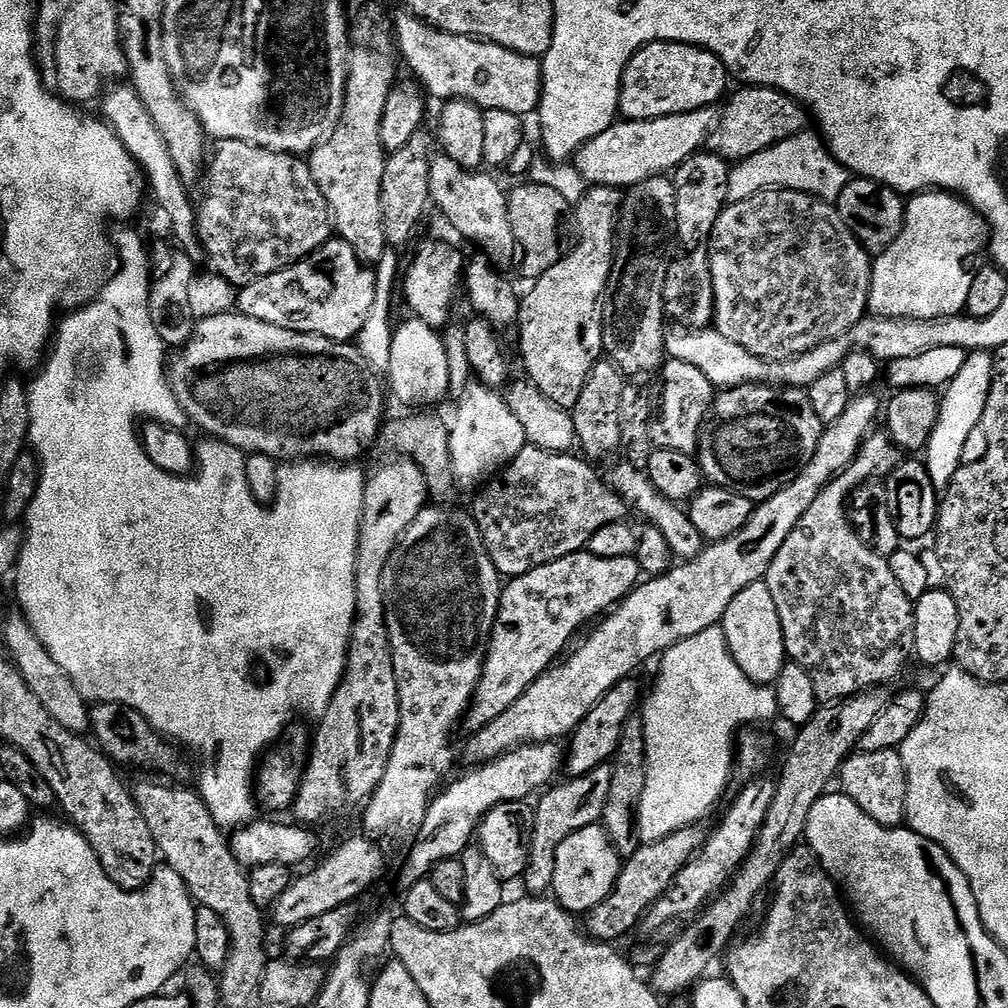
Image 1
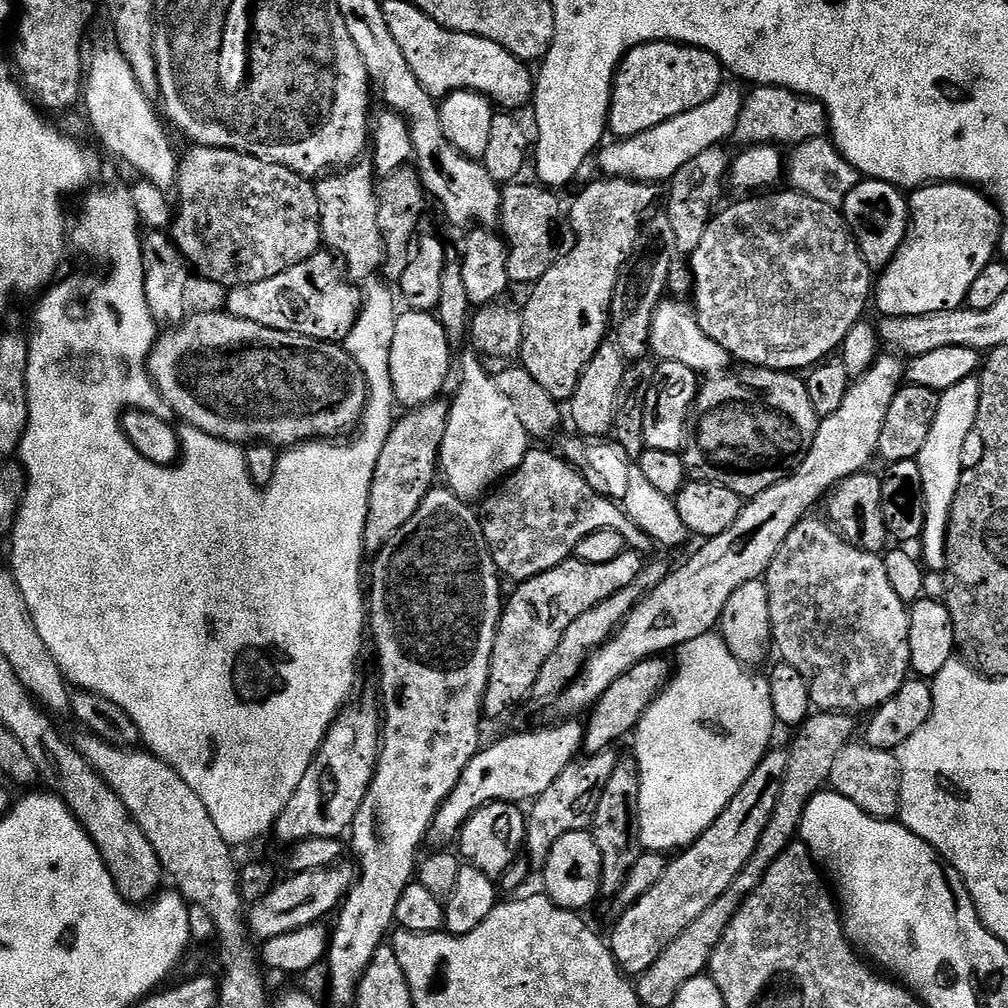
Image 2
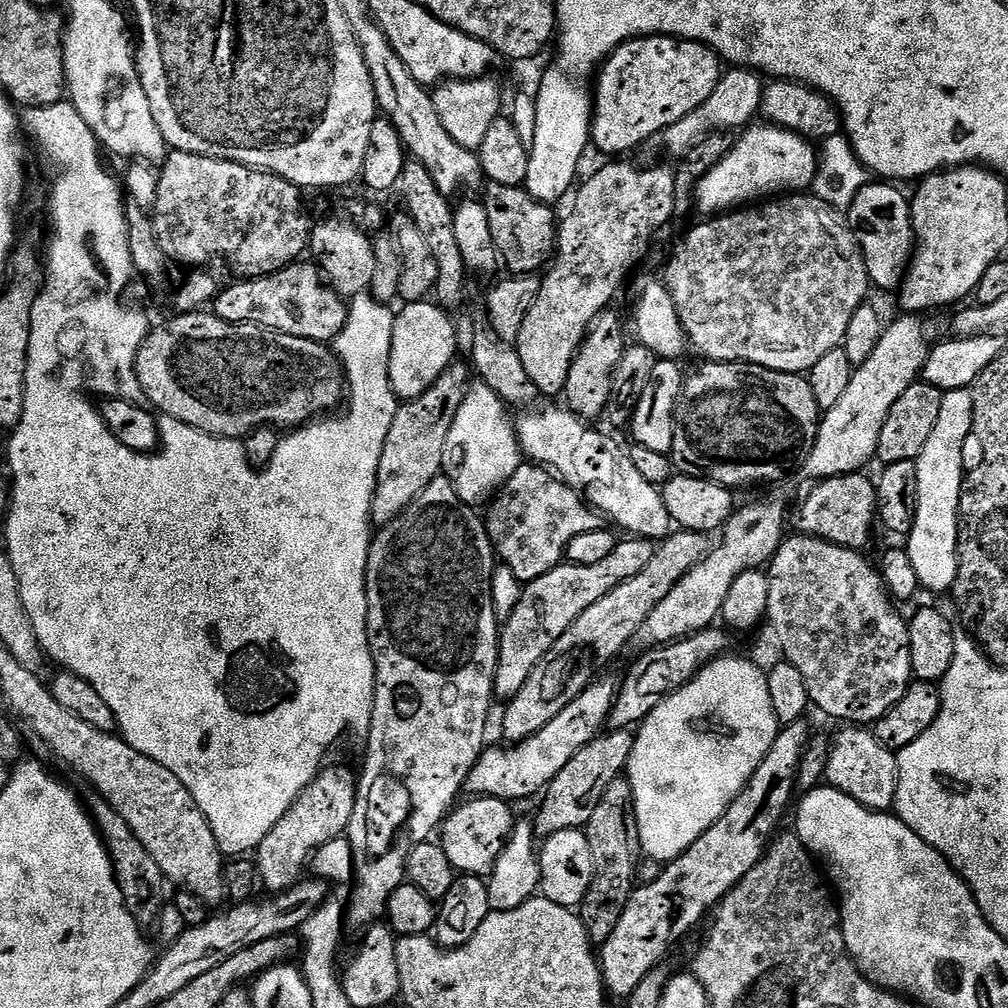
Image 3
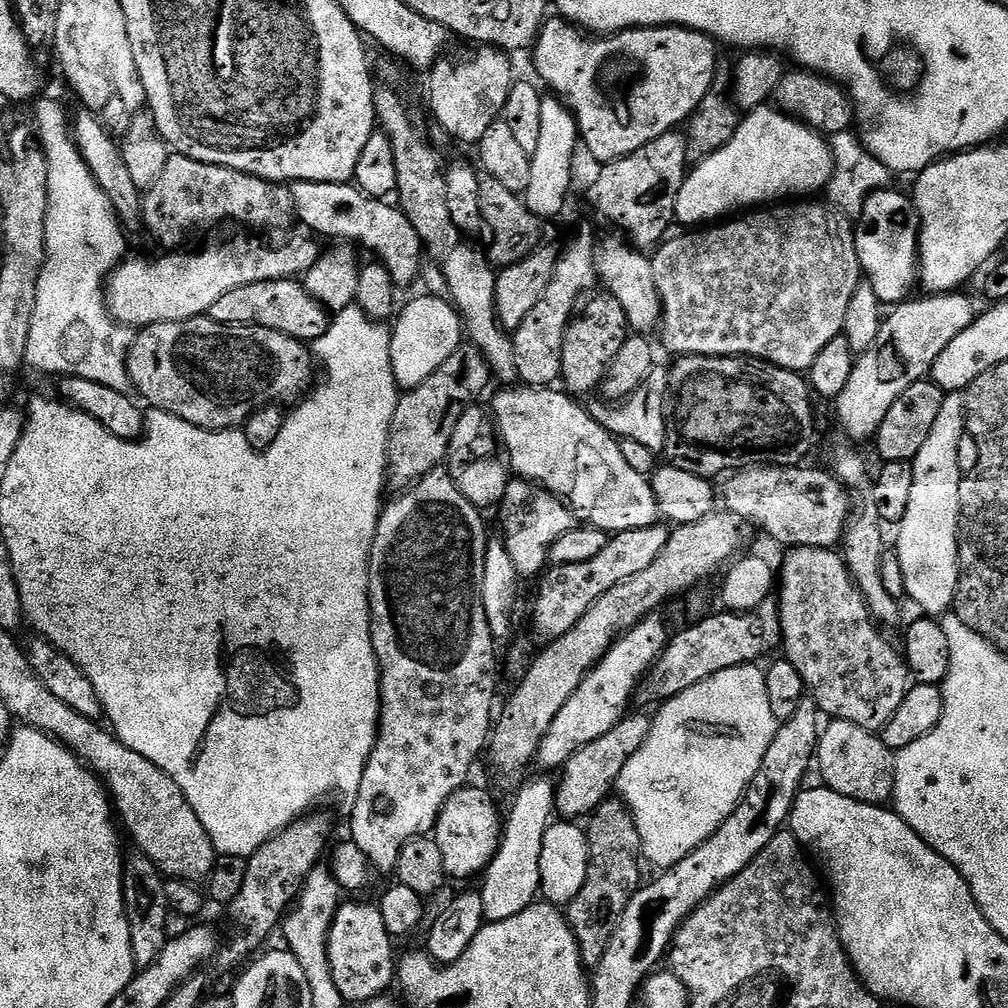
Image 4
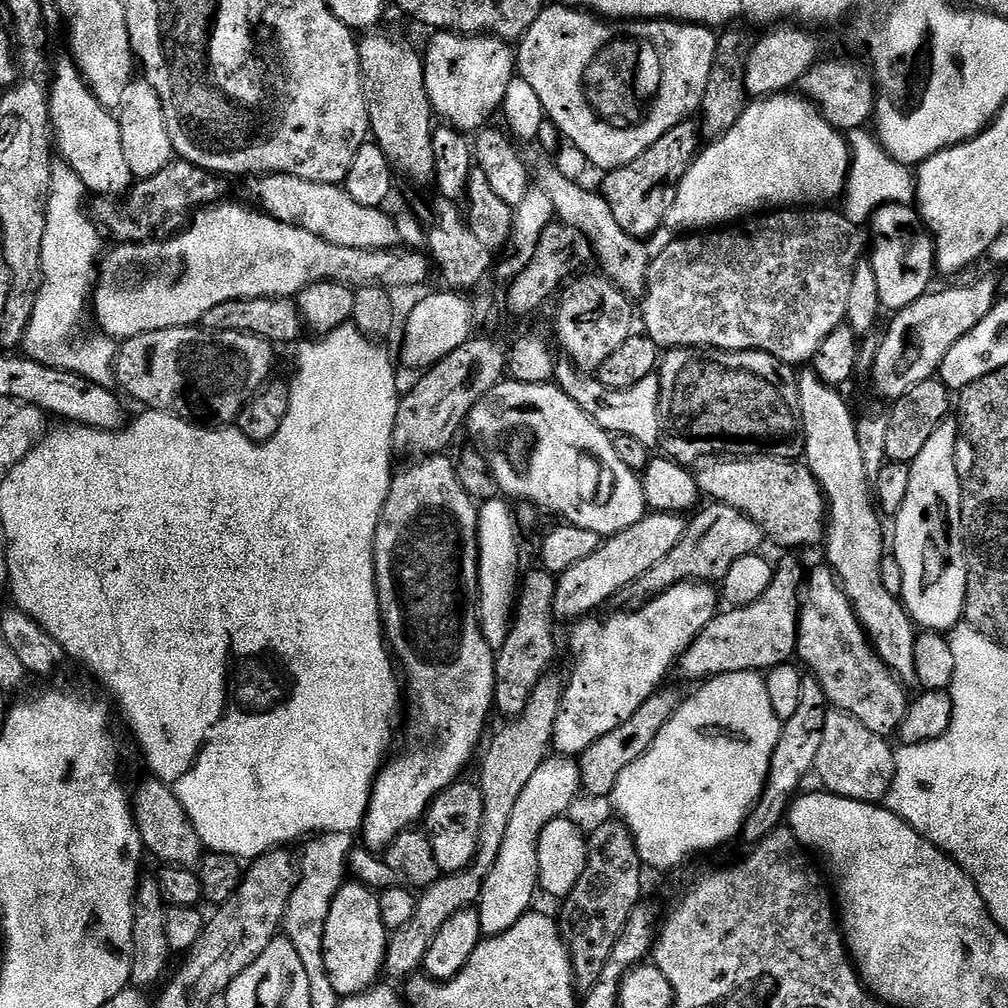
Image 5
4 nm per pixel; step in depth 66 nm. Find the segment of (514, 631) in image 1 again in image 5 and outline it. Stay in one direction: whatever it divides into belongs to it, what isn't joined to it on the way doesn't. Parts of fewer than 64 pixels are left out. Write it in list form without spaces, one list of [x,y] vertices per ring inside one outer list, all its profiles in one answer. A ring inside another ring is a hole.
[[[649,511],[641,520],[634,522],[626,530],[607,537],[600,543],[594,554],[575,562],[566,571],[556,576],[556,607],[557,617],[565,616],[568,622],[593,615],[595,608],[600,608],[611,596],[619,594],[623,588],[631,589],[650,566],[658,566],[678,542],[682,542],[686,520],[683,515],[675,512]]]

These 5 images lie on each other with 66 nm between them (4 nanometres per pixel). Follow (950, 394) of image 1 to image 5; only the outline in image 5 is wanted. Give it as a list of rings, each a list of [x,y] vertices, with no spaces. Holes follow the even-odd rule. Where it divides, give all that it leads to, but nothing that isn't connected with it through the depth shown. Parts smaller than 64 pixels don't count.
[[[955,419],[943,420],[930,434],[926,446],[914,458],[909,470],[909,486],[901,509],[895,514],[896,533],[891,533],[890,548],[896,557],[898,566],[902,566],[902,603],[908,610],[913,624],[921,629],[947,633],[964,620],[964,603],[966,602],[966,586],[968,585],[968,558],[964,554],[964,537],[961,533],[960,494],[962,478],[958,470],[954,470],[954,446],[961,439],[962,433]]]

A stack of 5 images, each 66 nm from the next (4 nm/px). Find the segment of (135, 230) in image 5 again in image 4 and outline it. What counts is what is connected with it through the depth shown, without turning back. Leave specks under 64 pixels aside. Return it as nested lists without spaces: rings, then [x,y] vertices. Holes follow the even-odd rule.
[[[179,154],[169,155],[166,166],[163,167],[162,174],[159,175],[158,180],[154,182],[151,188],[147,189],[142,196],[142,211],[144,214],[143,227],[149,228],[152,231],[152,236],[161,244],[161,249],[164,250],[176,250],[181,247],[180,244],[184,240],[184,236],[196,236],[199,232],[208,232],[215,224],[224,224],[229,220],[232,224],[245,224],[248,228],[261,228],[264,232],[276,232],[279,228],[288,228],[291,224],[294,224],[294,213],[292,211],[292,205],[290,203],[289,193],[286,191],[285,185],[280,182],[273,182],[271,180],[263,180],[257,176],[251,176],[245,172],[239,172],[238,170],[230,170],[226,166],[214,166],[210,162],[198,162],[194,158],[189,156],[182,156]]]

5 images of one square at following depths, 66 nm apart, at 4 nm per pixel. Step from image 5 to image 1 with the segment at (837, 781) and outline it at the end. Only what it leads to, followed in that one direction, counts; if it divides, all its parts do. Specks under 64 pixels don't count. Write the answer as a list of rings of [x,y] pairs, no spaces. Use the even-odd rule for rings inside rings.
[[[895,748],[877,752],[857,751],[840,766],[838,773],[839,791],[851,798],[856,805],[874,822],[883,828],[899,828],[905,823],[906,810],[906,770],[902,758]]]

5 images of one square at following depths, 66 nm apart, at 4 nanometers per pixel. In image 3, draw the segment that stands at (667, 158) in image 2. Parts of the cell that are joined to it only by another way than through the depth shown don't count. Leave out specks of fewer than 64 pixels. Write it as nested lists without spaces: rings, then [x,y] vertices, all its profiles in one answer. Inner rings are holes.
[[[729,67],[721,75],[720,84],[714,90],[714,94],[710,94],[710,98],[706,98],[706,102],[702,102],[702,106],[698,106],[698,110],[686,114],[686,118],[674,122],[674,126],[670,126],[665,132],[661,132],[658,143],[670,155],[676,156],[675,158],[682,158],[703,136],[721,130],[747,129],[755,121],[752,119],[757,119],[765,87],[766,84],[761,73],[753,72],[750,68]]]

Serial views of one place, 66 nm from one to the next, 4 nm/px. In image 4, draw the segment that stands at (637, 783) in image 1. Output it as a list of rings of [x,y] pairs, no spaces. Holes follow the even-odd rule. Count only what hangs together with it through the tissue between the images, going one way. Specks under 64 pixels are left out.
[[[609,798],[596,807],[596,811],[587,821],[586,835],[588,838],[586,882],[582,890],[578,890],[578,898],[574,898],[566,906],[566,915],[580,947],[580,956],[584,959],[585,969],[594,970],[598,962],[602,962],[602,954],[606,954],[606,946],[610,946],[610,938],[614,938],[614,930],[626,906],[630,906],[630,898],[634,898],[634,894],[642,886],[642,879],[640,880],[642,853],[636,820],[628,805],[620,798]]]

